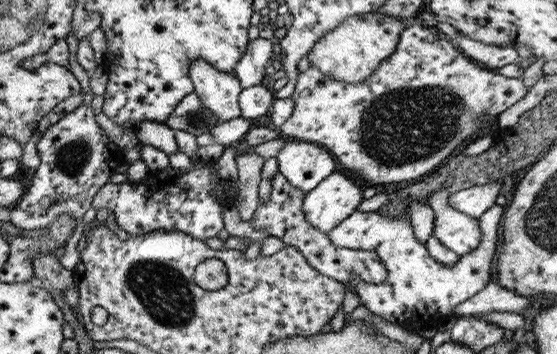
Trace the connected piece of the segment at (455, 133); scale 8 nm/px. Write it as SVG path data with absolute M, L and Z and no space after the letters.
M414 21L400 34L396 51L388 57L388 60L382 62L380 68L378 68L368 80L364 80L364 82L338 82L338 80L328 78L328 76L322 74L320 70L314 67L310 67L308 71L304 71L304 73L298 73L298 81L295 85L296 90L291 96L294 102L294 112L278 130L282 134L290 136L291 139L312 142L313 144L322 146L326 151L329 151L336 157L334 158L336 161L341 161L340 165L342 165L346 171L350 171L352 175L362 178L364 183L371 183L372 187L376 185L402 183L402 181L410 181L422 176L426 177L431 170L440 168L440 163L442 163L448 155L452 155L454 149L456 149L462 141L470 139L474 133L480 133L480 129L487 125L487 123L483 121L486 116L498 117L501 113L520 101L527 94L528 90L520 79L524 75L524 70L525 69L514 63L505 65L498 71L490 71L490 69L486 69L485 67L481 69L449 40L438 39L429 29L424 28L419 21Z

